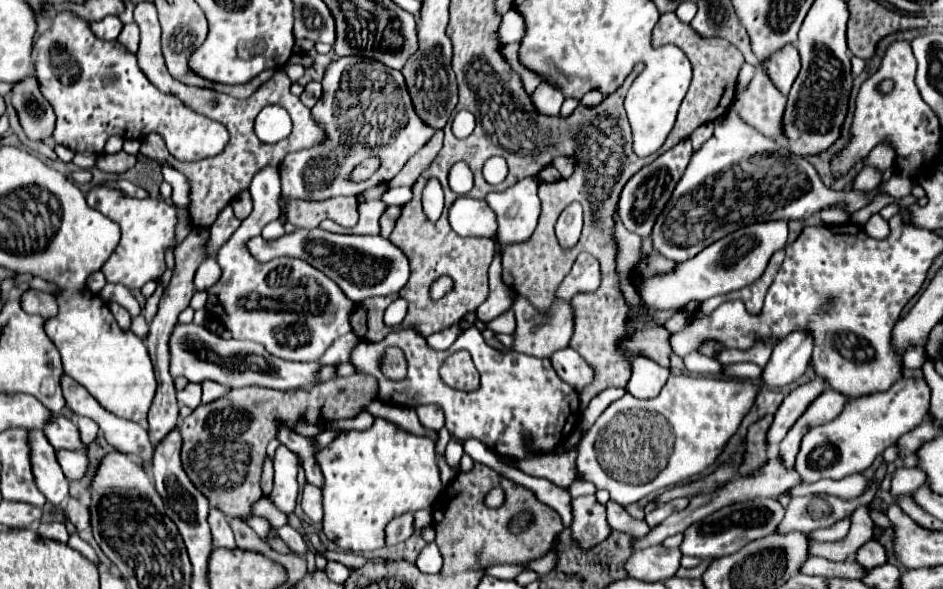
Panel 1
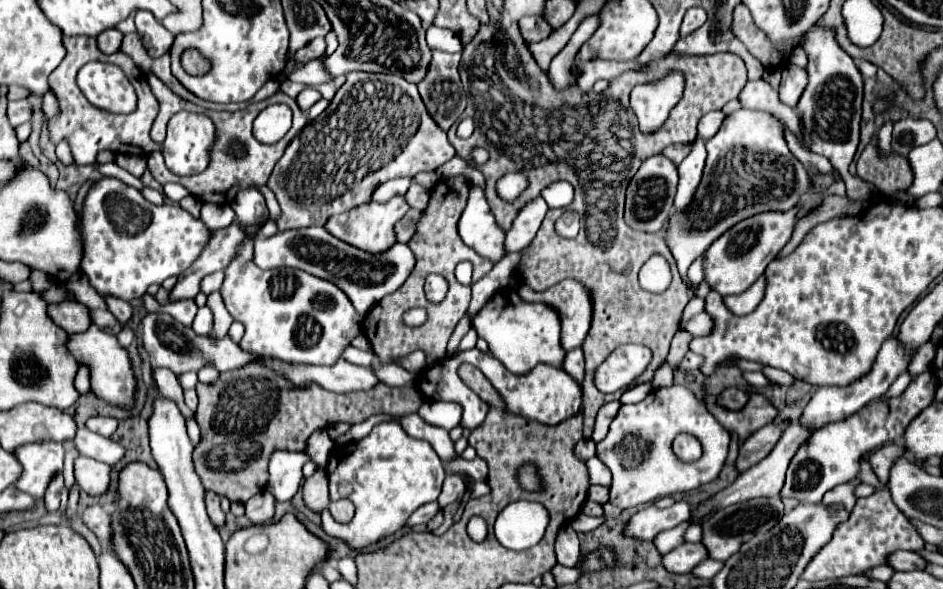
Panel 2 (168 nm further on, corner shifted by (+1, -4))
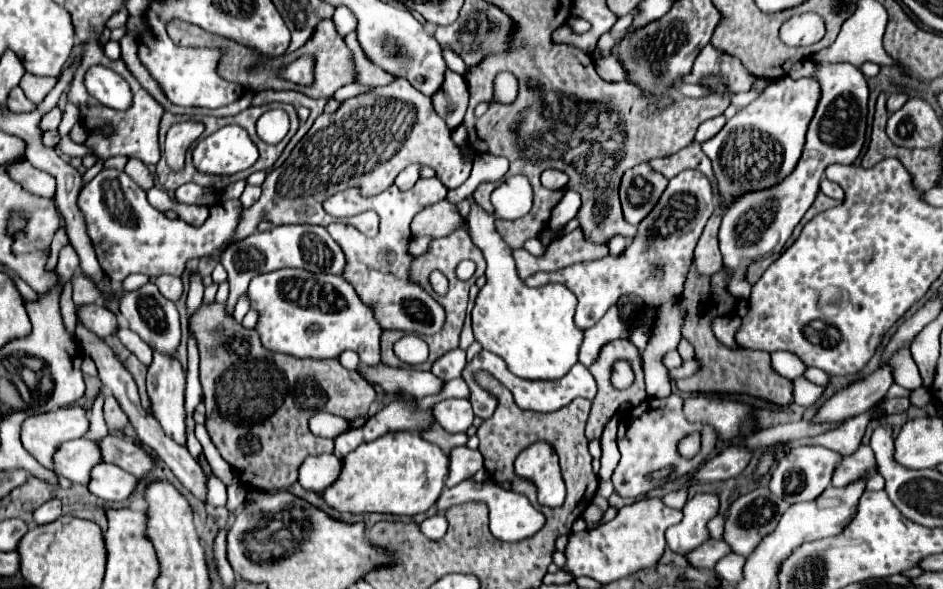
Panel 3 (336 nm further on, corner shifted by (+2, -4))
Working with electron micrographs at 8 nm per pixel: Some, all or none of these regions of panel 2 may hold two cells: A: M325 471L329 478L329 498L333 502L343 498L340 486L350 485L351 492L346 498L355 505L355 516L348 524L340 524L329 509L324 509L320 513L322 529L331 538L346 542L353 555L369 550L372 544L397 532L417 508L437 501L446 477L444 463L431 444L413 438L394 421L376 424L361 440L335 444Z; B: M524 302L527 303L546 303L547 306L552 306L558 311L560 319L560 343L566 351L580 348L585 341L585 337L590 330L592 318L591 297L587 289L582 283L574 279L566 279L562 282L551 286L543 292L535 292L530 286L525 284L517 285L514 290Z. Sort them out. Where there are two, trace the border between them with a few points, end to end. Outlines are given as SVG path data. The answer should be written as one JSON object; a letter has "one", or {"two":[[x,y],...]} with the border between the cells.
{"A":"one","B":"one"}

